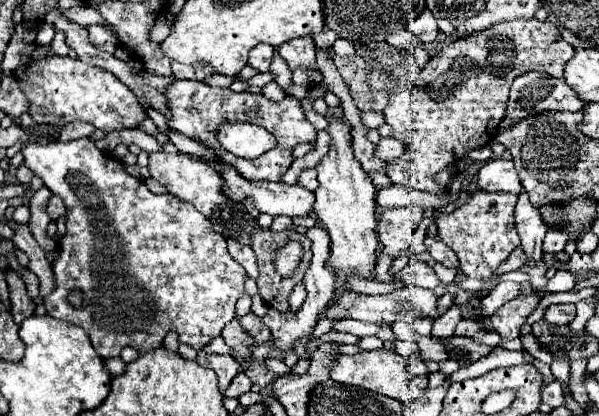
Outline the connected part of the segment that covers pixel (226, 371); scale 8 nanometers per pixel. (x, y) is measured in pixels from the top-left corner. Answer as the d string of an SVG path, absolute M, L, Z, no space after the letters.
M198 351L196 363L200 363L206 369L216 371L222 393L226 393L228 385L232 383L232 379L238 375L238 369L240 369L240 365L230 355L210 355L210 353L204 353L204 351Z

